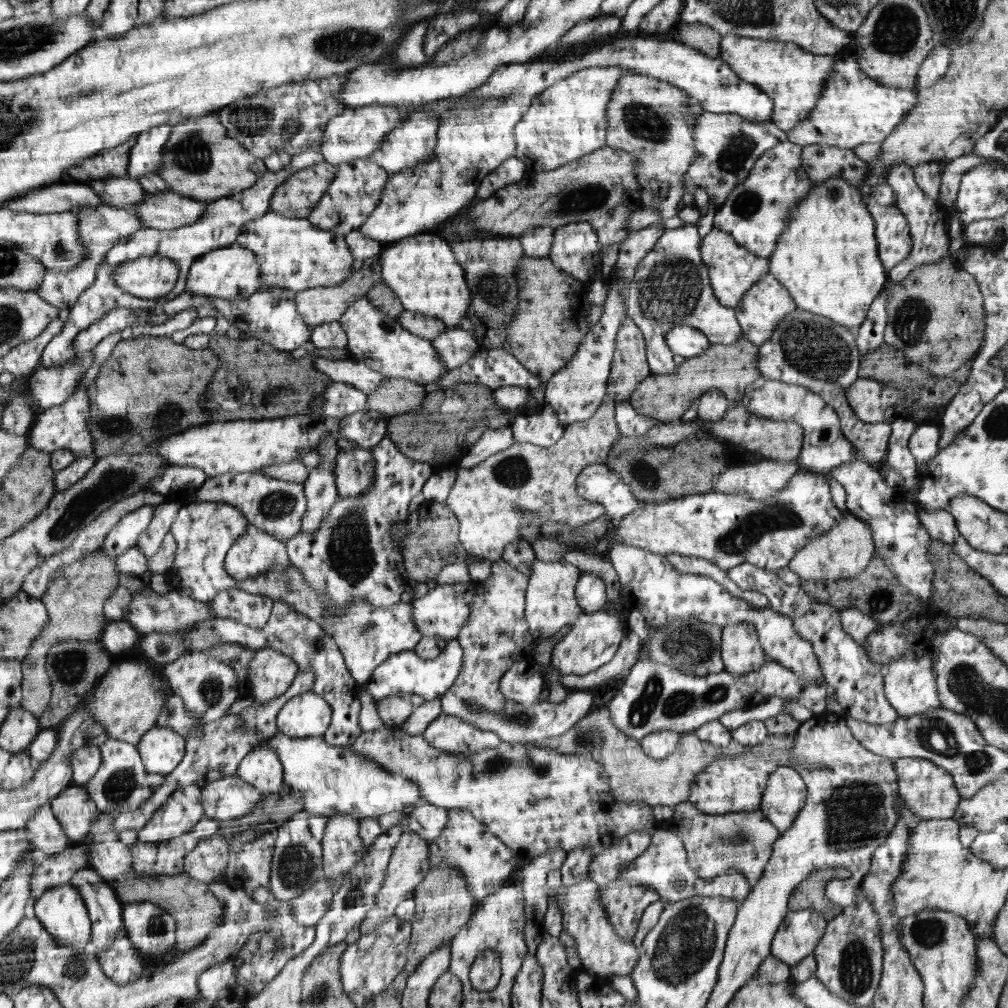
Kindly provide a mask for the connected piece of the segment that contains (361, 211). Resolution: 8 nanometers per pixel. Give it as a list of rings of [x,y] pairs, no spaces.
[[[370,158],[354,159],[348,163],[338,164],[334,182],[327,188],[323,199],[307,219],[316,228],[325,229],[328,232],[347,235],[350,231],[356,231],[378,207],[383,188],[389,178],[387,169],[382,168]]]

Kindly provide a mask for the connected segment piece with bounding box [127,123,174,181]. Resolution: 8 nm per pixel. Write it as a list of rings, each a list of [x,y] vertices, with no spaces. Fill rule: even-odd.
[[[168,123],[151,128],[136,136],[135,146],[130,152],[130,170],[127,176],[137,178],[156,173],[163,163],[163,148],[174,127]]]

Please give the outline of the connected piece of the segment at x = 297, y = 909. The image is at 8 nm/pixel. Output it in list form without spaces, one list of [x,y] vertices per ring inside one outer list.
[[[322,876],[322,879],[314,882],[310,889],[306,889],[296,899],[287,901],[288,914],[304,927],[316,927],[320,918],[324,918],[324,914],[330,910],[330,902],[334,898],[334,893],[330,882]]]

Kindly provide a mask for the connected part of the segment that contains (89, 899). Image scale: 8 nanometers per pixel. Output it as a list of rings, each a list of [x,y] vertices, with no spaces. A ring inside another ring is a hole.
[[[87,862],[82,868],[75,871],[74,877],[69,882],[74,885],[76,889],[83,896],[86,901],[88,913],[93,924],[93,935],[91,936],[90,949],[94,954],[106,951],[118,935],[118,929],[123,929],[122,910],[123,906],[117,899],[113,887],[98,875],[98,873]]]

